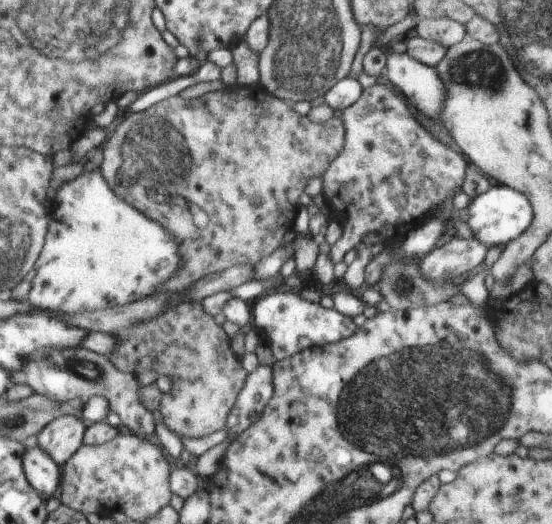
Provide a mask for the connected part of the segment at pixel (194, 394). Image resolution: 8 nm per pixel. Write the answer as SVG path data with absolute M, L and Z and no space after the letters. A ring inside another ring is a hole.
M184 301L178 302L176 306L166 308L162 314L158 314L145 322L138 322L134 326L122 328L122 331L116 332L117 346L116 350L108 356L108 358L121 370L123 373L138 373L150 370L157 376L166 376L172 380L171 388L163 394L163 398L159 402L159 412L162 415L164 426L172 434L184 438L202 438L213 432L224 428L224 420L244 384L246 378L245 367L240 368L236 364L234 358L222 358L222 354L232 354L228 348L228 337L222 332L222 327L216 325L213 319L202 320L202 306L200 301ZM214 344L220 345L220 358L216 360L218 364L212 366L208 362L208 358L214 358L214 354L210 354L210 350L214 350Z

